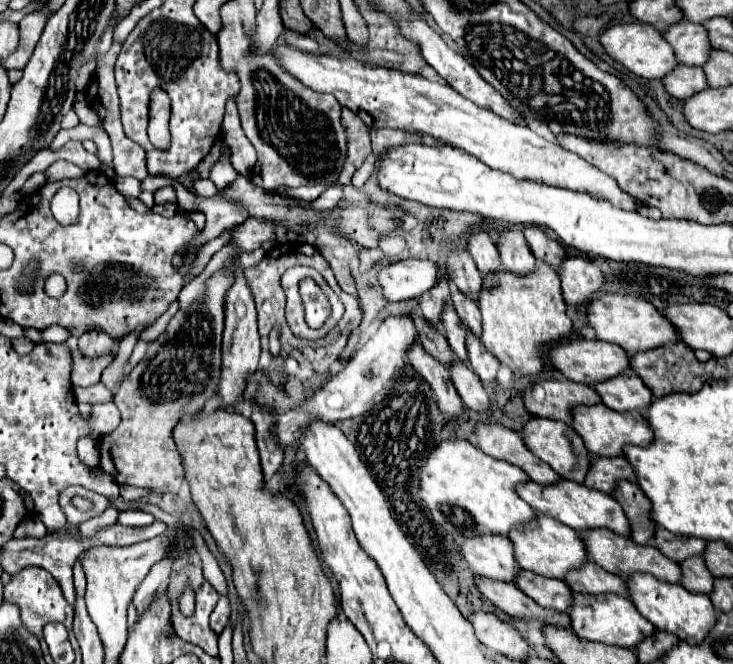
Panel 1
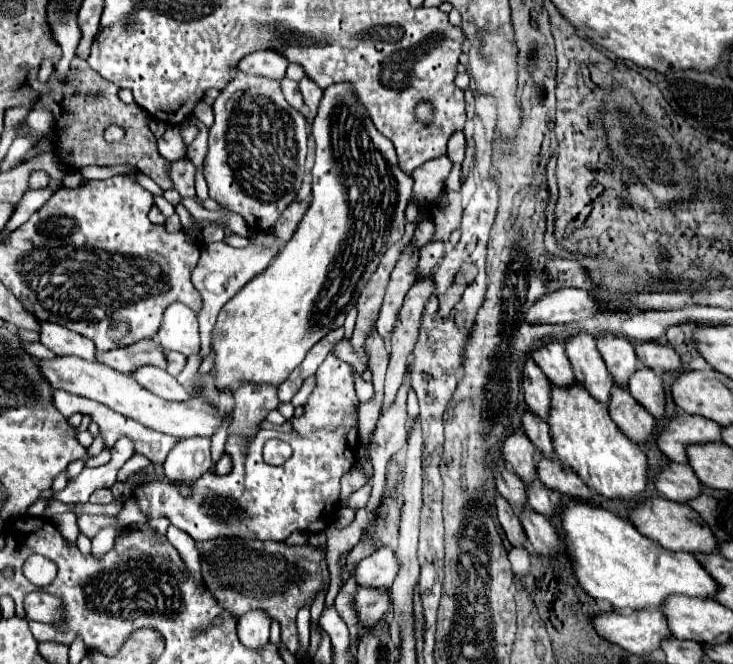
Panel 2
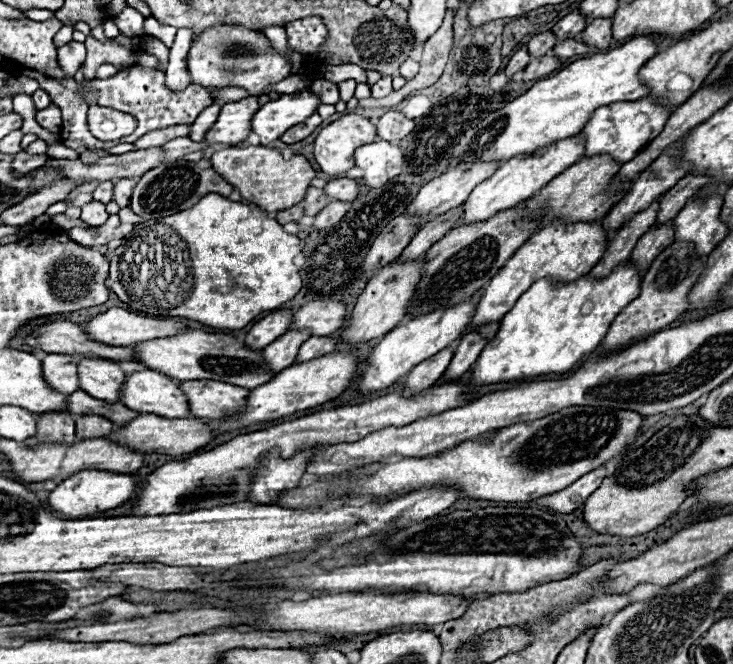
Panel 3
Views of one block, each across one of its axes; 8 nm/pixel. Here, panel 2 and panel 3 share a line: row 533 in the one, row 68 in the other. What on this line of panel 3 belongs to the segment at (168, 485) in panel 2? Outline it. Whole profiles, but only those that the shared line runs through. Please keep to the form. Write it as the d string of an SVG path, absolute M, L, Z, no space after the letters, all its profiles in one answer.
M216 24L206 28L202 34L194 36L188 56L188 74L192 84L210 86L210 88L224 88L224 86L238 86L248 90L252 96L266 94L266 88L288 78L292 74L292 60L272 48L272 42L256 30L244 28L240 24Z

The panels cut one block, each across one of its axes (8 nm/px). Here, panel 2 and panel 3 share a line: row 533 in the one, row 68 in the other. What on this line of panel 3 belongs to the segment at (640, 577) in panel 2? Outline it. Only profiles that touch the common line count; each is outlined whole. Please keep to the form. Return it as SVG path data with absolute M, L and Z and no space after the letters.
M636 36L636 38L628 40L624 46L616 48L616 50L576 60L576 62L568 64L564 70L560 70L558 74L554 74L554 76L550 76L546 80L538 80L528 92L524 92L522 96L518 96L510 104L506 104L504 108L488 114L484 120L478 122L478 126L474 126L468 132L464 132L464 136L460 136L458 144L454 146L454 150L450 154L450 166L462 164L462 162L466 162L466 164L476 164L476 162L498 162L498 164L504 164L514 156L532 154L532 152L536 152L536 148L544 148L544 146L548 146L548 144L552 144L552 142L556 142L560 138L576 136L576 132L580 132L580 128L584 128L582 124L588 122L590 114L596 108L608 106L612 102L640 100L642 96L648 94L648 88L644 84L640 84L640 80L638 80L638 70L654 54L656 54L654 38L652 36Z

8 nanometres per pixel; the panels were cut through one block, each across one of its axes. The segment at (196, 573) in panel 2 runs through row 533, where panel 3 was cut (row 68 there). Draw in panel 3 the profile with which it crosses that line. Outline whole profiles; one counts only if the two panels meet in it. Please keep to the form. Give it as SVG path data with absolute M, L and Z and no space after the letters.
M180 28L170 48L170 62L166 68L166 86L170 90L184 90L190 84L190 76L186 72L186 52L190 42L192 42L192 30Z

